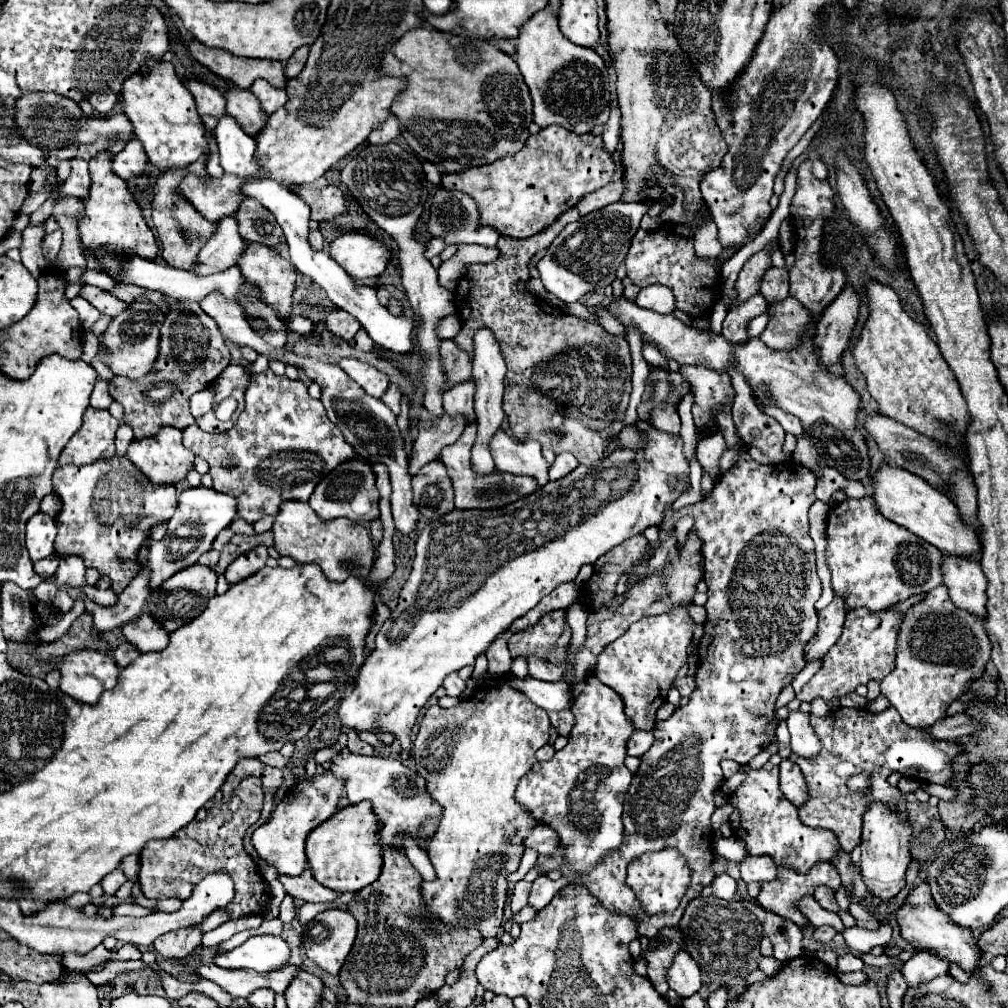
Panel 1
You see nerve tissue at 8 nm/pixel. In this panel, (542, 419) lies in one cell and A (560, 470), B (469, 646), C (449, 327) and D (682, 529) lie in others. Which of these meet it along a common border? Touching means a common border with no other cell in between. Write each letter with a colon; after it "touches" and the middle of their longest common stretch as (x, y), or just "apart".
A: touches (571, 454)
B: touches (595, 463)
C: touches (459, 319)
D: apart

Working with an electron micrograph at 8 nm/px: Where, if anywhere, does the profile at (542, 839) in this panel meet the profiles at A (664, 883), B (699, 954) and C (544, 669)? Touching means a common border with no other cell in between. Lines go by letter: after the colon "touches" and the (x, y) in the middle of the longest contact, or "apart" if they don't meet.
A: apart
B: apart
C: apart

